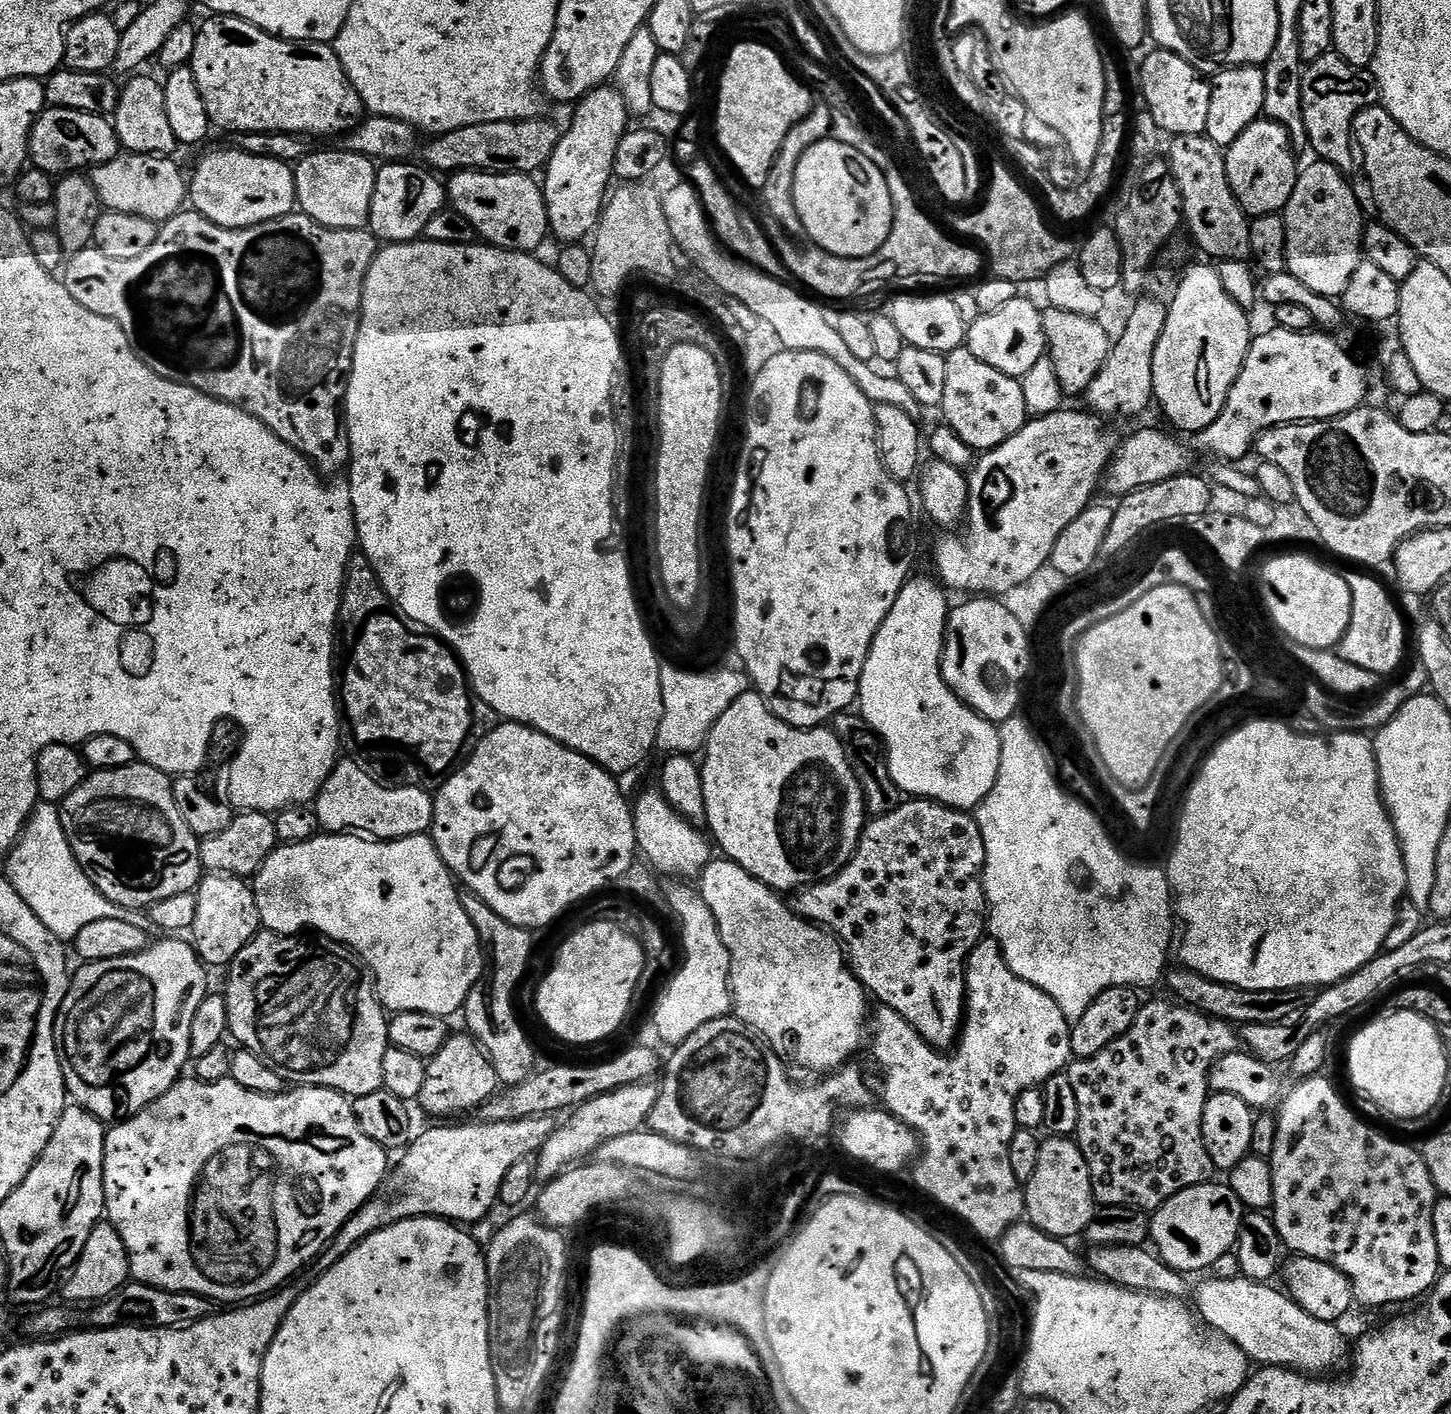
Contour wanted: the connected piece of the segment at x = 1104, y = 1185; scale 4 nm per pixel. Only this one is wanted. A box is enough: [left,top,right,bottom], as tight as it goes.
[1066,999,1238,1212]

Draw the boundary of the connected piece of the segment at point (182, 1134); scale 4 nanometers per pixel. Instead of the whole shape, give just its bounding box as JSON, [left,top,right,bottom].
[104,1078,390,1306]

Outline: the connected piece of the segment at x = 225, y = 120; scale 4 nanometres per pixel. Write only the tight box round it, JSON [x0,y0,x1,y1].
[190,16,366,136]

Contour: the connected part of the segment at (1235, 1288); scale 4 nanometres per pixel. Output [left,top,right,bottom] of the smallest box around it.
[1194,1275,1350,1374]

